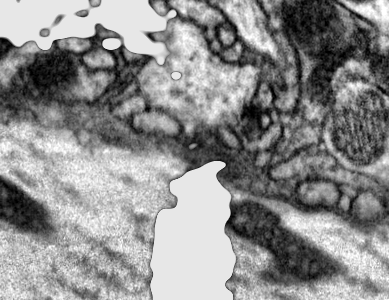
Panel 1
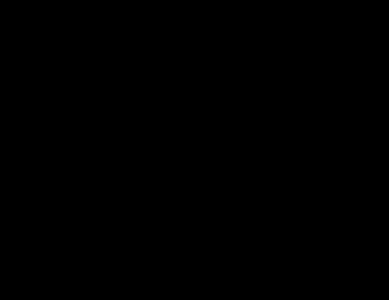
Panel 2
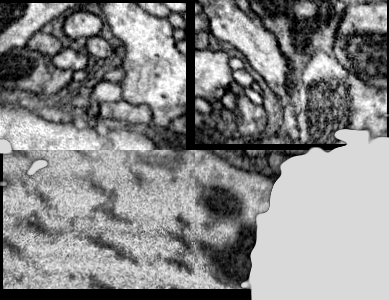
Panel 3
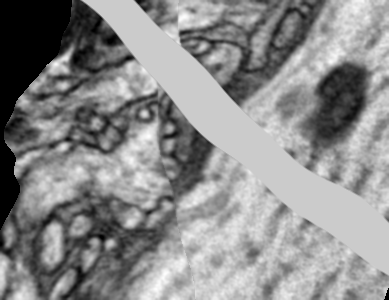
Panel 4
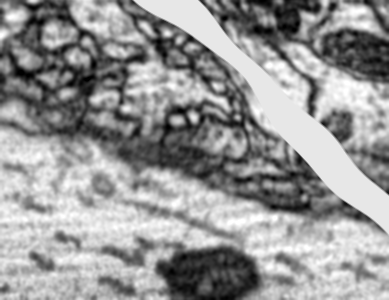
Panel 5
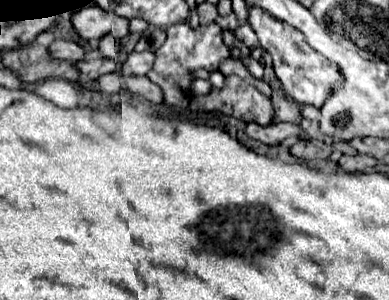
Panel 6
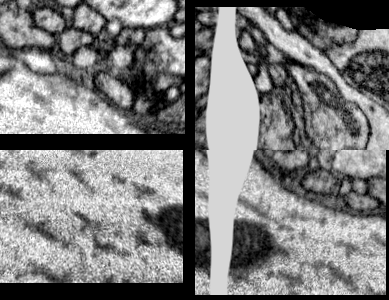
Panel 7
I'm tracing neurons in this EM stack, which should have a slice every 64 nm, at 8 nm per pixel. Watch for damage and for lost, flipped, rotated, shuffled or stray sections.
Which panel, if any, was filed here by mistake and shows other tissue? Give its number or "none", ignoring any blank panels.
none

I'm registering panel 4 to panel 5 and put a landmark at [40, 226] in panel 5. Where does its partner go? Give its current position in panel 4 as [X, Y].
[228, 281]

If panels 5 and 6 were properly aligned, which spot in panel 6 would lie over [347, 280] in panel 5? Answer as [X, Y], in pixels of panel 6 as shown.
[384, 241]

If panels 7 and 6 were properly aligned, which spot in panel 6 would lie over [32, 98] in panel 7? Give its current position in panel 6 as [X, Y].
[55, 127]

